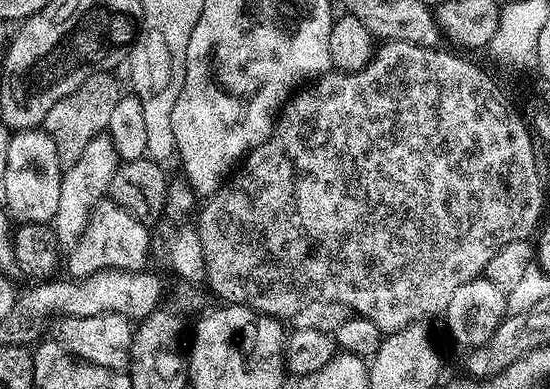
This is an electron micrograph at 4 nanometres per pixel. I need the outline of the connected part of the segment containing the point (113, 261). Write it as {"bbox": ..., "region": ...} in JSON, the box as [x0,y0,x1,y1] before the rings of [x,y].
{"bbox":[65,201,151,277],"region":[[[100,201],[91,208],[90,218],[87,219],[79,238],[70,244],[71,252],[65,255],[65,271],[71,277],[82,277],[103,271],[107,267],[117,267],[121,271],[142,271],[148,266],[147,254],[151,251],[151,235],[148,224],[142,223],[135,215],[130,215],[116,203]]]}

